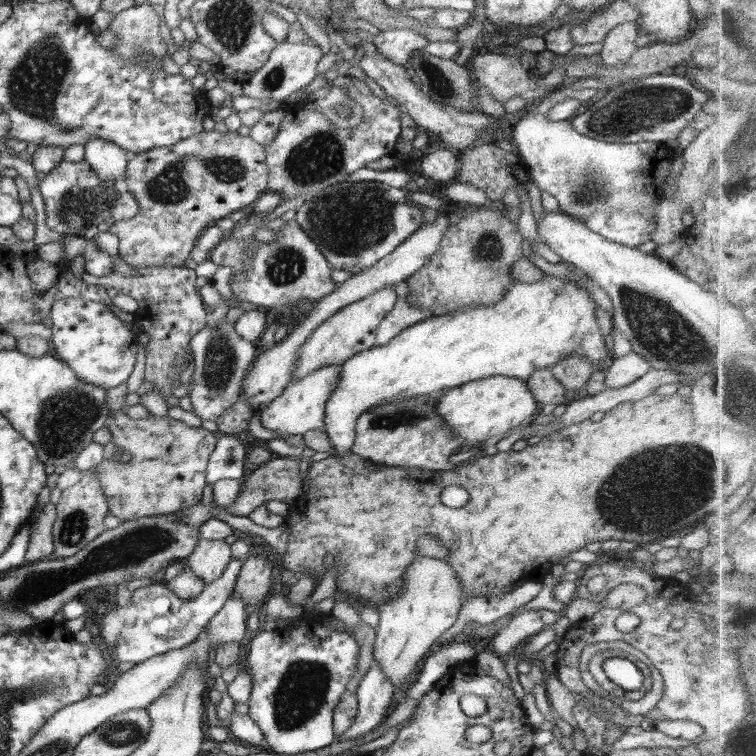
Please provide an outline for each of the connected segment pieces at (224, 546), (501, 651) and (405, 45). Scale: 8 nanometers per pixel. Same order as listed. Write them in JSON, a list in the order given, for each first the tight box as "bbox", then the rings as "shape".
[{"bbox":[183,539,232,586],"shape":[[[202,539],[192,551],[192,554],[187,556],[183,561],[192,569],[193,574],[196,574],[196,577],[200,578],[207,586],[224,573],[226,565],[232,560],[230,545],[224,540]]]},{"bbox":[489,610,548,657],"shape":[[[539,610],[524,611],[512,617],[507,626],[489,641],[489,646],[499,657],[506,657],[509,651],[520,648],[534,634],[542,632],[546,627],[548,624],[544,622]]]},{"bbox":[373,29,429,66],"shape":[[[398,29],[381,31],[378,36],[374,36],[373,44],[377,54],[384,55],[398,65],[408,66],[412,52],[424,49],[429,41],[417,30]]]}]

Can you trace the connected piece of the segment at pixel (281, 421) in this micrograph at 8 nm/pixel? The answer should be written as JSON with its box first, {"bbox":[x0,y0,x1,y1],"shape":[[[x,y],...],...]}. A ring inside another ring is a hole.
{"bbox":[259,363,342,436],"shape":[[[340,363],[324,366],[306,374],[306,377],[291,381],[278,398],[274,398],[266,408],[259,411],[262,426],[276,431],[280,436],[285,436],[285,434],[304,436],[308,430],[324,431],[326,402],[332,390],[336,388],[336,382],[340,380],[340,368],[342,368]]]}

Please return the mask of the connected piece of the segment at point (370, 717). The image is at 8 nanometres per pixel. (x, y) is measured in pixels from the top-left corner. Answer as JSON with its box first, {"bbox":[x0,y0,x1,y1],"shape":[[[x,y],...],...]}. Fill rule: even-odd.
{"bbox":[335,662,394,741],"shape":[[[374,662],[362,676],[355,693],[358,710],[353,726],[342,736],[335,736],[335,741],[354,740],[381,727],[387,718],[386,711],[390,708],[394,690],[388,677],[384,677],[382,667]]]}

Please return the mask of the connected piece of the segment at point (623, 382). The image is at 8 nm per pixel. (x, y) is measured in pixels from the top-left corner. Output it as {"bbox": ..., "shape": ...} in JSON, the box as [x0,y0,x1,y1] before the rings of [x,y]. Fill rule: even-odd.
{"bbox":[604,350,652,388],"shape":[[[633,350],[622,357],[613,357],[612,365],[606,368],[604,384],[609,388],[622,388],[628,386],[648,370],[652,369],[650,361],[646,361]]]}

